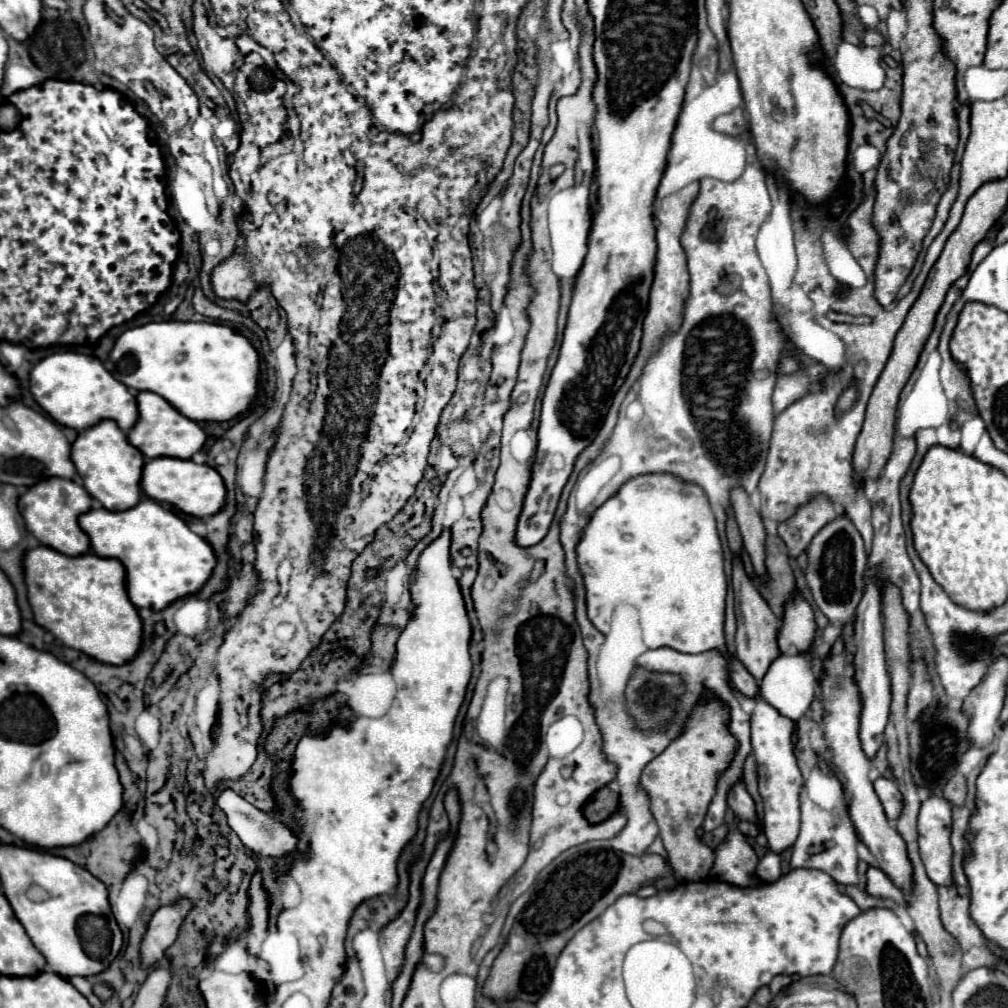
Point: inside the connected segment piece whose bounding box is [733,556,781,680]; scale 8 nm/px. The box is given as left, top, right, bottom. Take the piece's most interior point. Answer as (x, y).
(756, 638)

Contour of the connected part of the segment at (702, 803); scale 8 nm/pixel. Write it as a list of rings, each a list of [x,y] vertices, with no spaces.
[[[715,702],[699,706],[699,710],[691,714],[685,732],[651,760],[641,774],[641,786],[649,792],[651,812],[663,836],[667,862],[673,874],[685,882],[705,880],[713,866],[713,850],[697,840],[697,828],[703,824],[715,794],[717,774],[727,768],[727,754],[731,754],[731,738],[727,738],[723,722],[727,722],[723,706],[715,706]]]

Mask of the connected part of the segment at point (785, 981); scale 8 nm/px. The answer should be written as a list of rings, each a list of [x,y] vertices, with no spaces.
[[[775,976],[769,984],[769,990],[773,996],[777,996],[781,990],[785,990],[791,984],[791,976]]]

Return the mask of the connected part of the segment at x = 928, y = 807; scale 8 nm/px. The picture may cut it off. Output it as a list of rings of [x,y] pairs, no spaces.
[[[929,796],[919,810],[919,852],[927,876],[937,886],[951,884],[951,804],[945,798]]]

